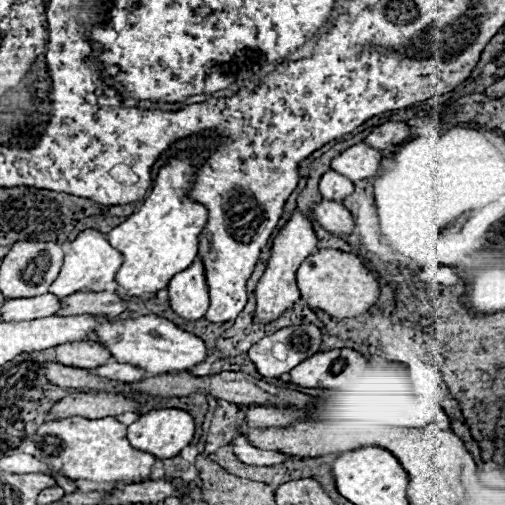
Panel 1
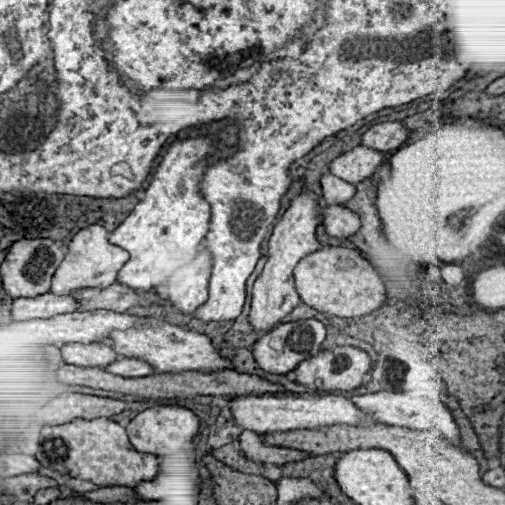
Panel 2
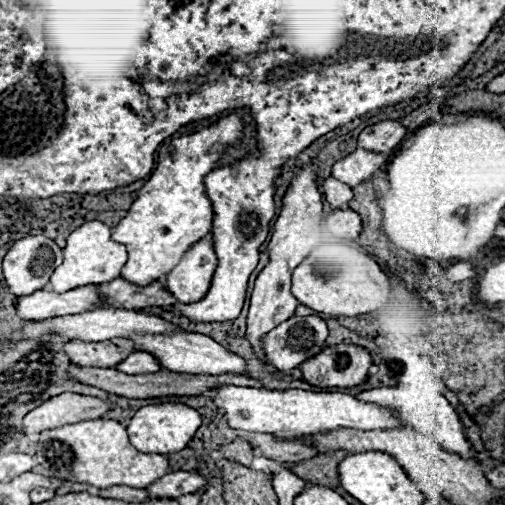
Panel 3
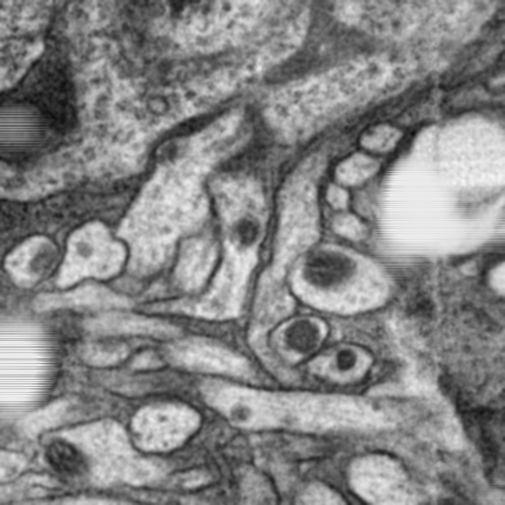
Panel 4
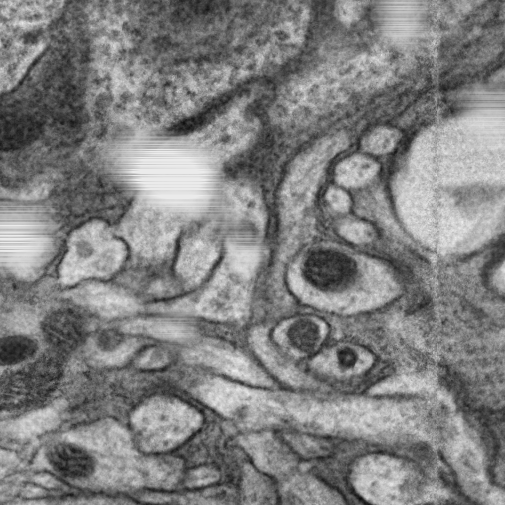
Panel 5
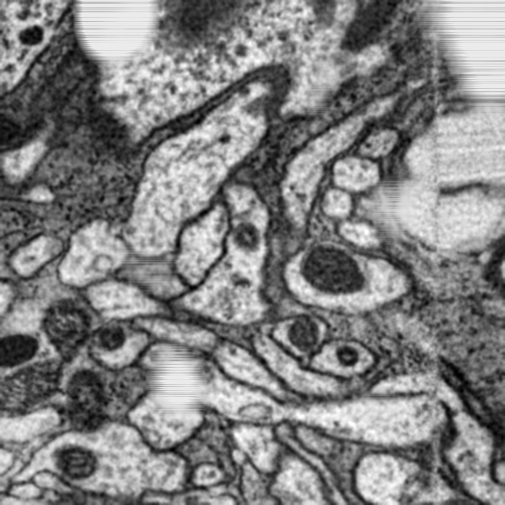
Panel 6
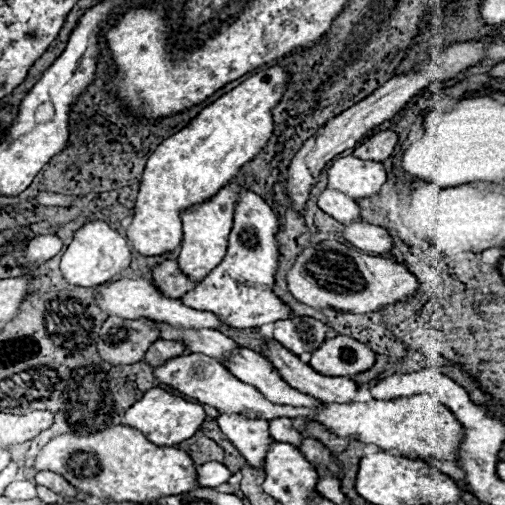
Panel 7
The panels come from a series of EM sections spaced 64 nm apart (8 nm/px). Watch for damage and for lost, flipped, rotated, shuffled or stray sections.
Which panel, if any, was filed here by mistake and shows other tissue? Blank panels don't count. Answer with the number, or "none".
none

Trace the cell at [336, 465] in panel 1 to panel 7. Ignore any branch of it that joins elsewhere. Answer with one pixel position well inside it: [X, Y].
[390, 482]

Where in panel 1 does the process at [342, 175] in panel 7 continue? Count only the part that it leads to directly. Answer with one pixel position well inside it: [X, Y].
[360, 162]

